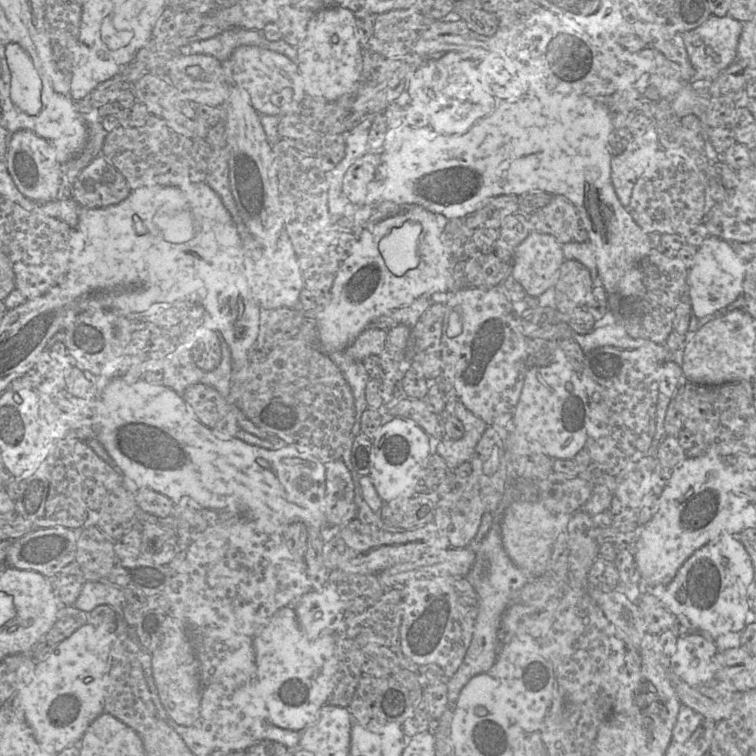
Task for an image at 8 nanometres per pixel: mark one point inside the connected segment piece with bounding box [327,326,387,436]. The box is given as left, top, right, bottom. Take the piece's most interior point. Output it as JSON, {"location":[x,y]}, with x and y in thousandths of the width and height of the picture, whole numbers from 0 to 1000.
{"location":[491,450]}

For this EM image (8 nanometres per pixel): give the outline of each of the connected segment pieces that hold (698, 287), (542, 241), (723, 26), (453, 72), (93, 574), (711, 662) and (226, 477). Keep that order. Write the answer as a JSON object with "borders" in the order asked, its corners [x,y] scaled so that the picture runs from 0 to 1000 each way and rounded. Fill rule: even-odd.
{"borders":[[[[935,312],[910,358],[910,394],[915,415],[923,422],[955,413],[981,390],[987,345],[971,333],[967,323],[944,312]]],[[[702,306],[679,331],[675,362],[702,393],[731,380],[746,347],[743,323],[730,311]]],[[[939,19],[929,32],[902,44],[911,81],[925,103],[943,106],[955,91],[975,78],[975,60],[980,38],[981,29],[964,20]]],[[[590,70],[548,97],[541,108],[541,130],[562,152],[569,172],[587,179],[612,176],[657,140],[632,95],[631,83],[611,71]]],[[[114,680],[114,687],[111,688],[111,692],[104,698],[102,698],[102,720],[99,734],[99,741],[103,743],[114,767],[128,769],[134,766],[143,766],[143,759],[155,742],[149,721],[151,714],[138,706],[126,692],[120,692],[119,689],[116,689]]],[[[931,837],[897,843],[894,860],[885,870],[885,889],[911,907],[942,903],[950,861],[946,848]]],[[[159,499],[143,505],[131,520],[131,528],[124,530],[124,575],[144,601],[151,616],[159,626],[175,635],[183,644],[194,644],[220,655],[229,665],[235,665],[243,657],[251,657],[263,669],[282,675],[304,675],[313,677],[336,692],[361,692],[380,694],[386,690],[399,690],[406,698],[429,698],[431,693],[431,643],[430,614],[409,599],[390,590],[377,589],[365,595],[351,594],[328,587],[315,579],[296,581],[267,561],[247,537],[241,522],[235,521],[214,505],[201,507],[184,501],[177,507],[168,507]]]]}

